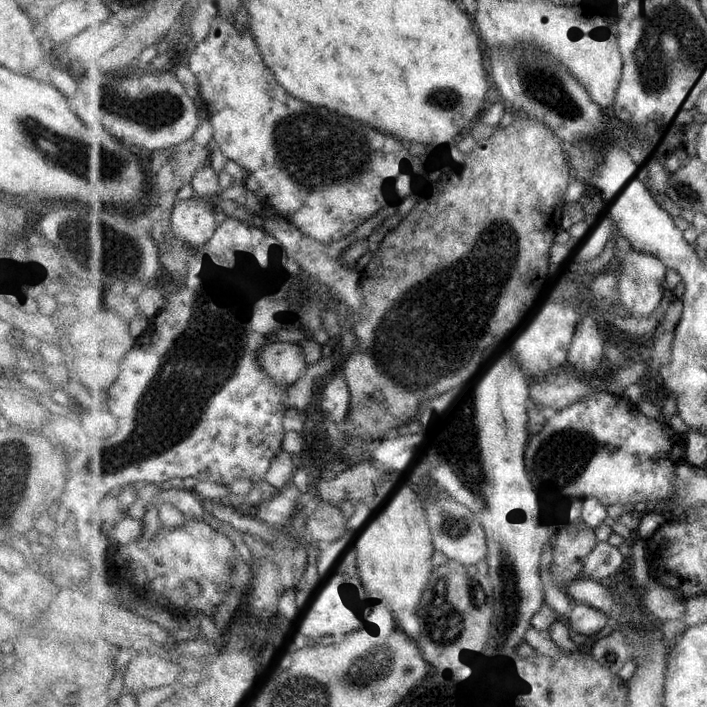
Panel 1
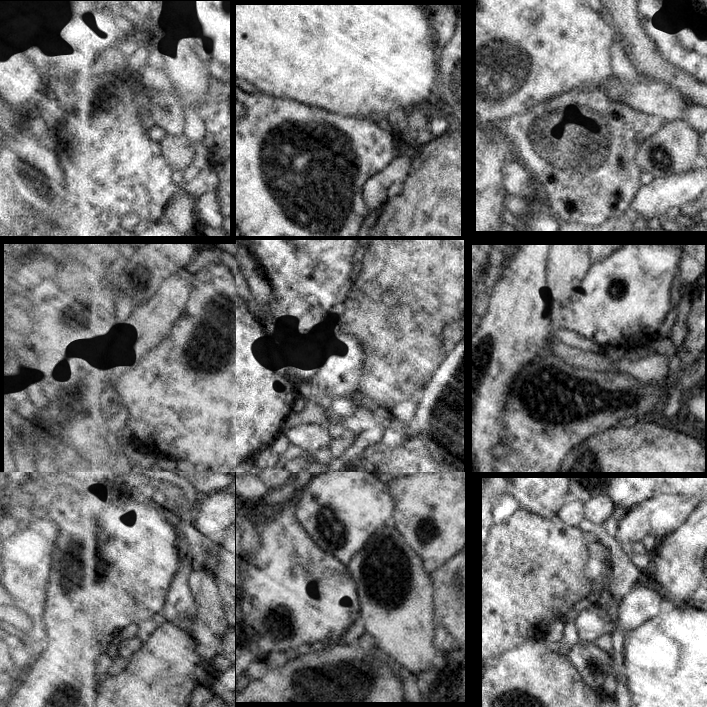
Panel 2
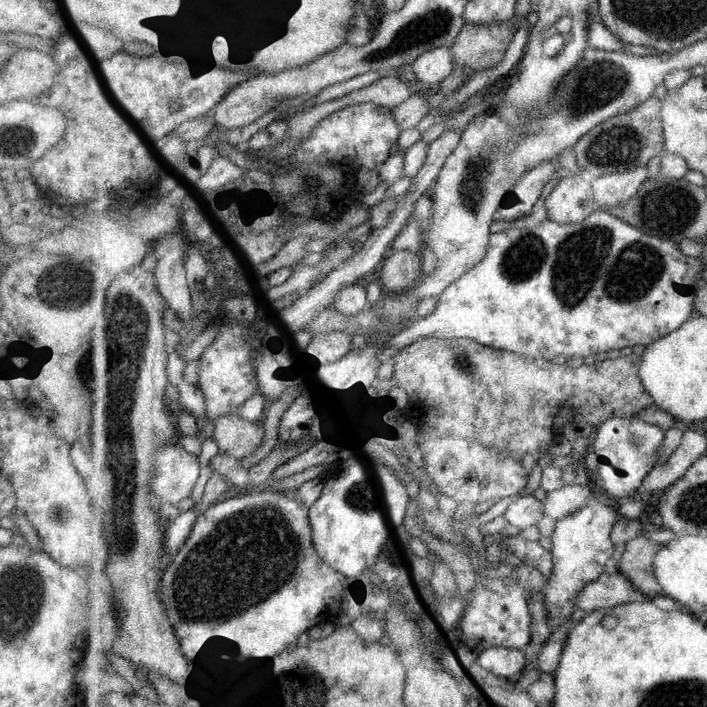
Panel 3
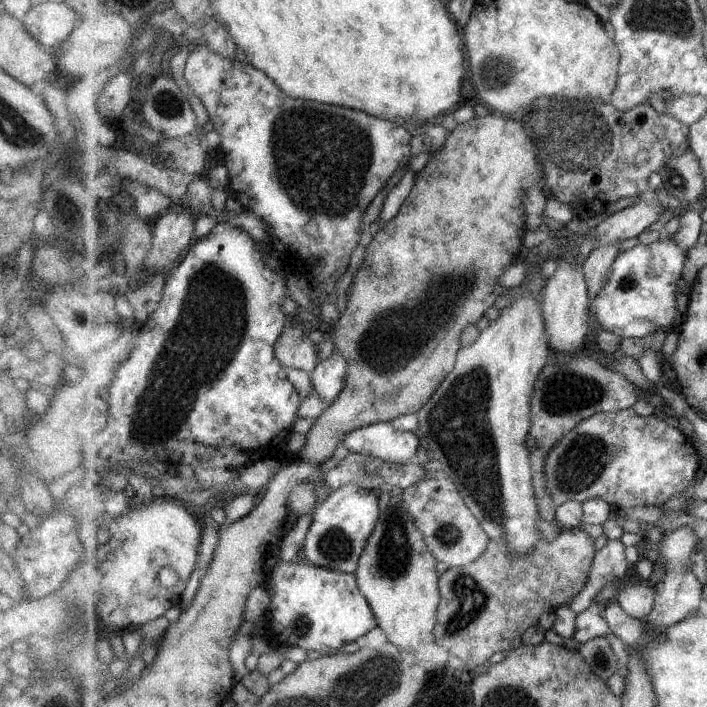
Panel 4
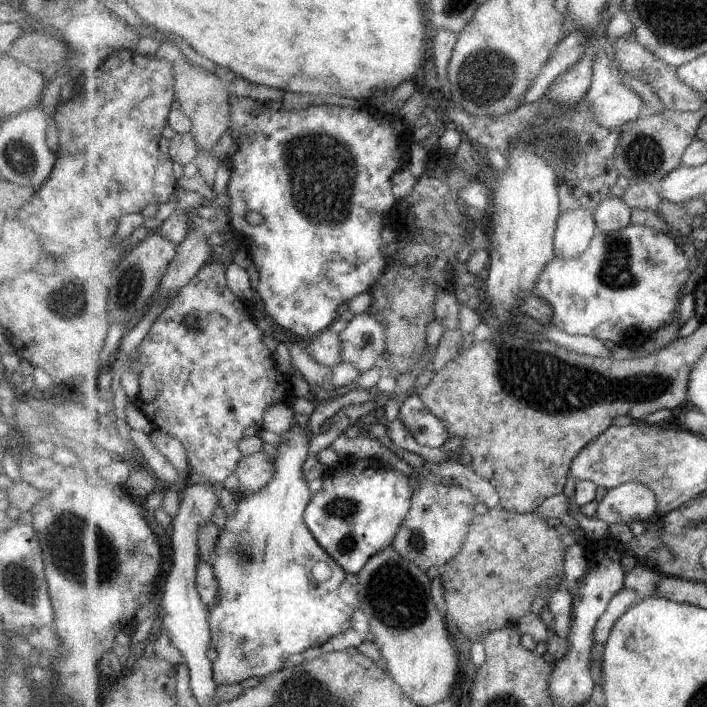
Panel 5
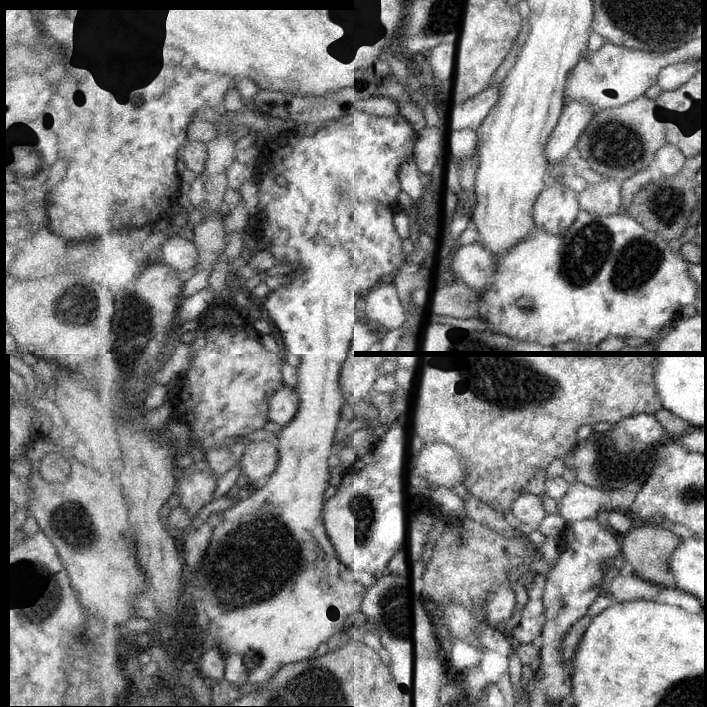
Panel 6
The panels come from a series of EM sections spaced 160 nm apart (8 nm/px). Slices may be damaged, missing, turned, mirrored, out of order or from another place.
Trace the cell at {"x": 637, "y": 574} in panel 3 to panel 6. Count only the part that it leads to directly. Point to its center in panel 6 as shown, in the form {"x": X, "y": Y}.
{"x": 650, "y": 547}

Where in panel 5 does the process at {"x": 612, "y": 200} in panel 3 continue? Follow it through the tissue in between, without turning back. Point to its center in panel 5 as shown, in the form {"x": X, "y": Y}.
{"x": 615, "y": 215}

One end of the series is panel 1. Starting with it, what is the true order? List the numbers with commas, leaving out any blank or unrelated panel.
1, 4, 2, 5, 6, 3

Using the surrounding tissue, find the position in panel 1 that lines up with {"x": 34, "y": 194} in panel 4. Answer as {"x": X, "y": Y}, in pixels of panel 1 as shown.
{"x": 38, "y": 197}

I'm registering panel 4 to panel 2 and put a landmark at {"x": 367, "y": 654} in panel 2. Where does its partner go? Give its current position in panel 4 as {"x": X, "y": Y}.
{"x": 374, "y": 660}

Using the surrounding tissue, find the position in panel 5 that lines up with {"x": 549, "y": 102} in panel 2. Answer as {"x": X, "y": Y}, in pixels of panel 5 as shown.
{"x": 545, "y": 107}

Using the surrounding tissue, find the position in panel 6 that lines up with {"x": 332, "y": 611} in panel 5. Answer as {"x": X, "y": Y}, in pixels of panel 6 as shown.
{"x": 353, "y": 609}

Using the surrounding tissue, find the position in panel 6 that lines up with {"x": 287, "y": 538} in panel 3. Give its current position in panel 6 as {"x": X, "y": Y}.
{"x": 294, "y": 544}

